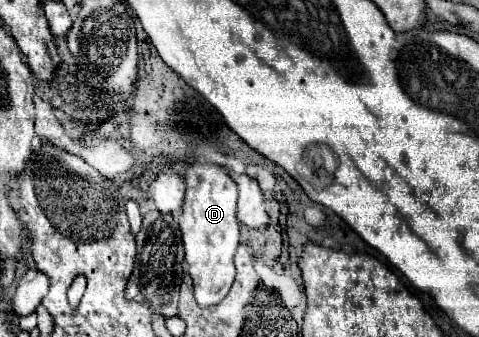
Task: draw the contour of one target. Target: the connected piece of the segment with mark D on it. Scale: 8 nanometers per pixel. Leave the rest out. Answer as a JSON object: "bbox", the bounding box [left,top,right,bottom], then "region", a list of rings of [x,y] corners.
{"bbox":[179,163,239,307],"region":[[[193,163],[187,171],[185,171],[185,185],[187,185],[187,193],[185,193],[185,203],[183,203],[183,213],[179,217],[179,229],[183,235],[183,245],[185,245],[185,259],[189,265],[189,275],[193,279],[193,287],[195,287],[195,301],[197,305],[211,307],[217,305],[231,289],[233,279],[235,279],[235,265],[233,265],[233,257],[239,245],[239,223],[235,217],[237,211],[237,185],[235,181],[225,173],[223,167],[213,165],[213,163]]]}

